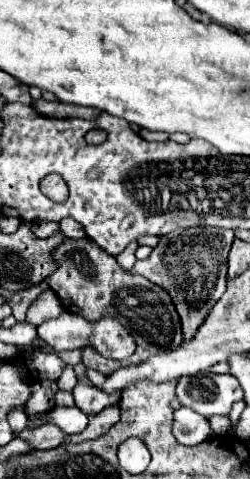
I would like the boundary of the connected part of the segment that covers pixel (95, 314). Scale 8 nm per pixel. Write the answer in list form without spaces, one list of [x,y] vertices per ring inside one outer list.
[[[87,236],[79,240],[65,238],[65,242],[61,242],[51,252],[51,256],[53,262],[57,264],[57,270],[51,276],[47,276],[45,282],[61,298],[61,306],[73,314],[83,316],[89,322],[101,320],[105,316],[113,316],[123,326],[127,326],[127,330],[135,336],[137,342],[137,350],[129,360],[107,360],[95,350],[85,350],[83,364],[87,368],[97,370],[101,374],[113,374],[125,366],[141,364],[143,360],[159,352],[169,352],[179,348],[183,340],[181,322],[169,294],[163,288],[151,284],[147,278],[139,274],[123,270],[111,254],[107,254]]]

